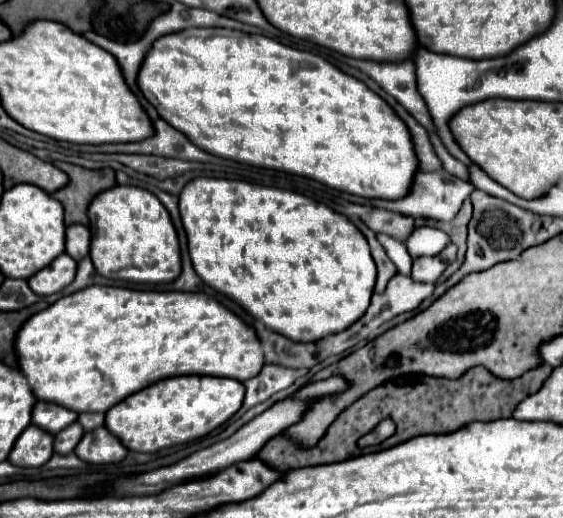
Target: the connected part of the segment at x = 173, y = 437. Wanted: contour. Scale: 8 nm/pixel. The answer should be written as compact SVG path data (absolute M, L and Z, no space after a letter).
M175 376L163 378L115 404L105 414L105 426L135 452L157 452L199 438L229 420L243 404L245 386L233 378Z

